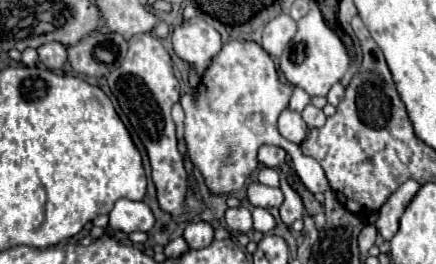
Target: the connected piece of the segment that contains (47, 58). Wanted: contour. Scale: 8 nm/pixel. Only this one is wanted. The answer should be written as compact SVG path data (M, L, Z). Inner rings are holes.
M43 44L37 52L47 70L59 70L67 62L67 48L61 48L61 44Z

